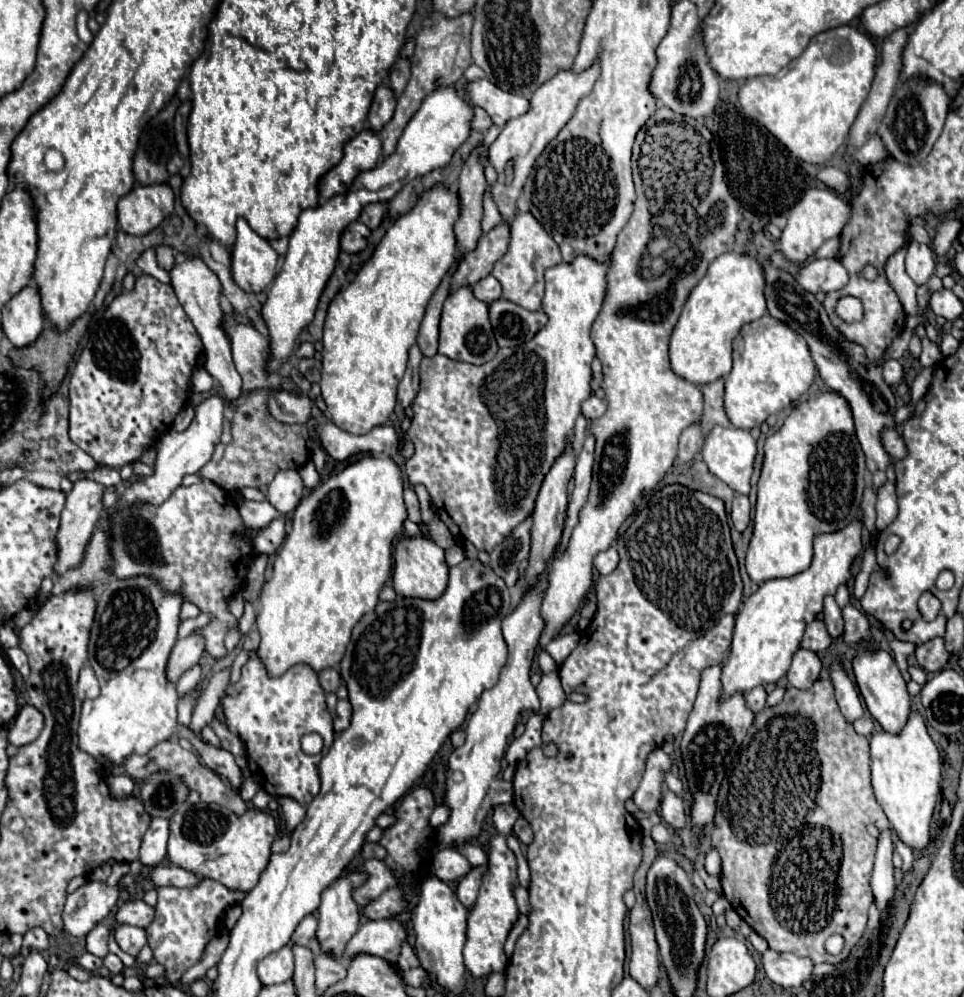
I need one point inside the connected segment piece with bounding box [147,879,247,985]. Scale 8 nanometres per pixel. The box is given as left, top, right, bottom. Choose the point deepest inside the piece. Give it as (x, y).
(200, 907)

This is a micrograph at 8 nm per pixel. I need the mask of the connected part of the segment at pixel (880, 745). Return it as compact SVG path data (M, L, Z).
M911 711L909 721L899 733L873 733L871 737L871 783L879 805L883 807L897 837L913 847L923 849L929 843L929 825L939 795L941 757L931 741L919 711Z

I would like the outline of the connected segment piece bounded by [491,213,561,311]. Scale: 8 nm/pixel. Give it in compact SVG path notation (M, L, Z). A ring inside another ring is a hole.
M517 213L513 221L509 221L509 245L503 259L493 267L493 277L503 287L503 297L531 311L541 309L541 299L545 295L545 279L543 271L555 263L561 263L561 253L557 243L545 233L543 225L531 213Z

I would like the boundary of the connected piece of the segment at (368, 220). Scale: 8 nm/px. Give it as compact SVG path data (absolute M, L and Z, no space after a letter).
M371 203L371 205L367 205L367 207L361 211L359 221L365 223L371 231L375 231L375 229L383 223L385 215L387 215L387 209L385 209L383 203Z

